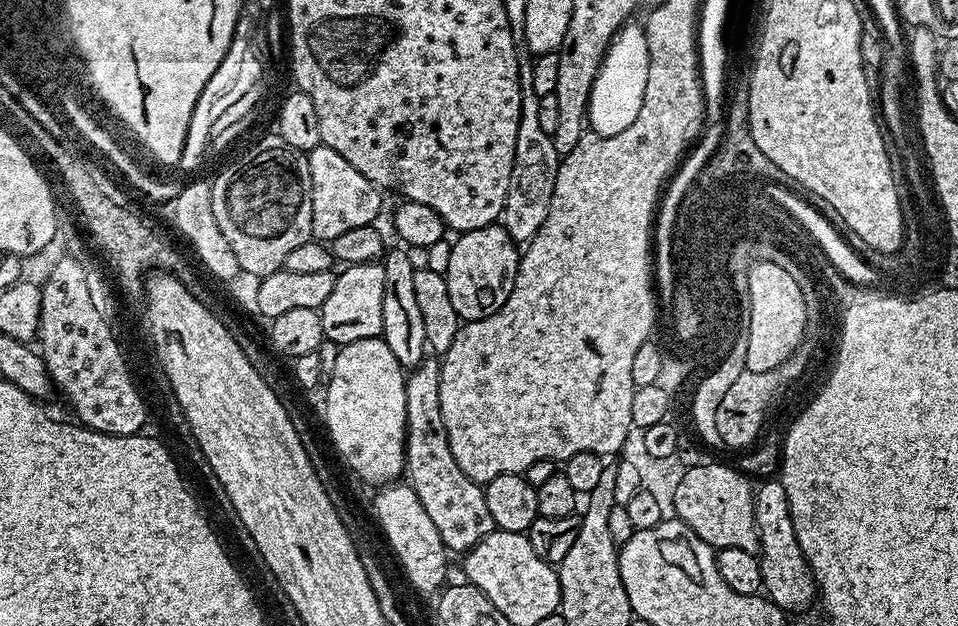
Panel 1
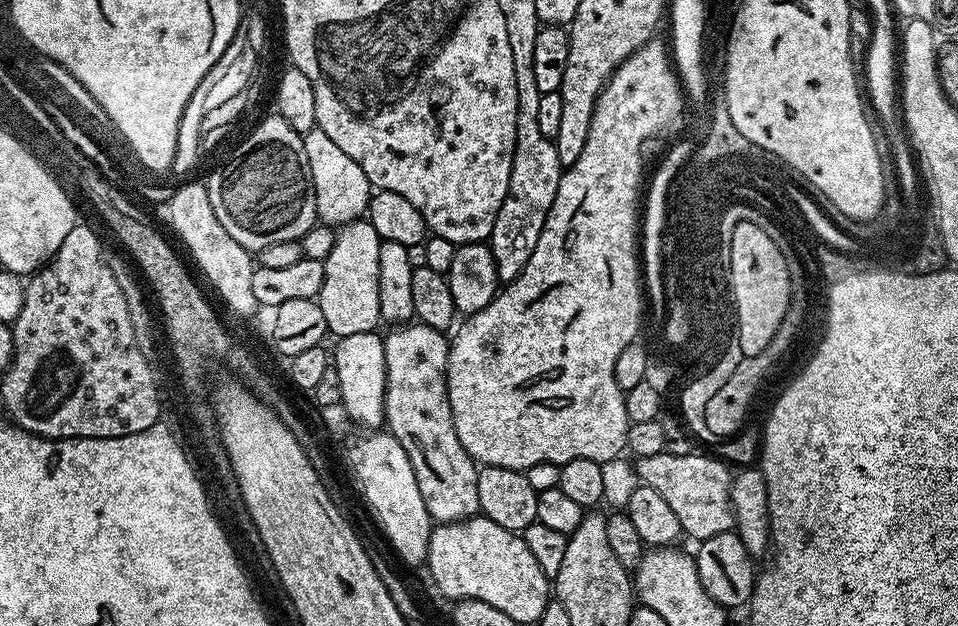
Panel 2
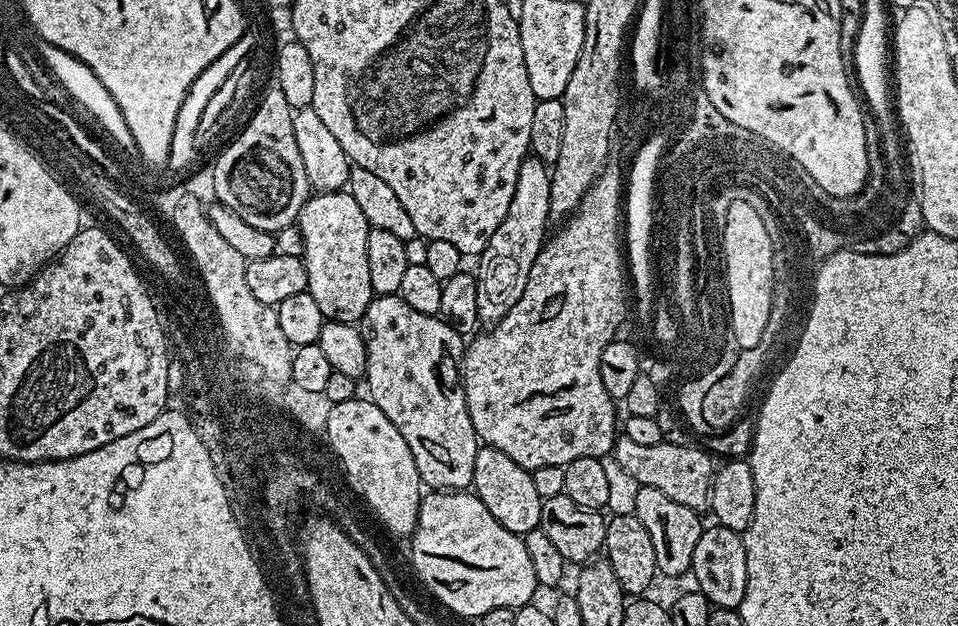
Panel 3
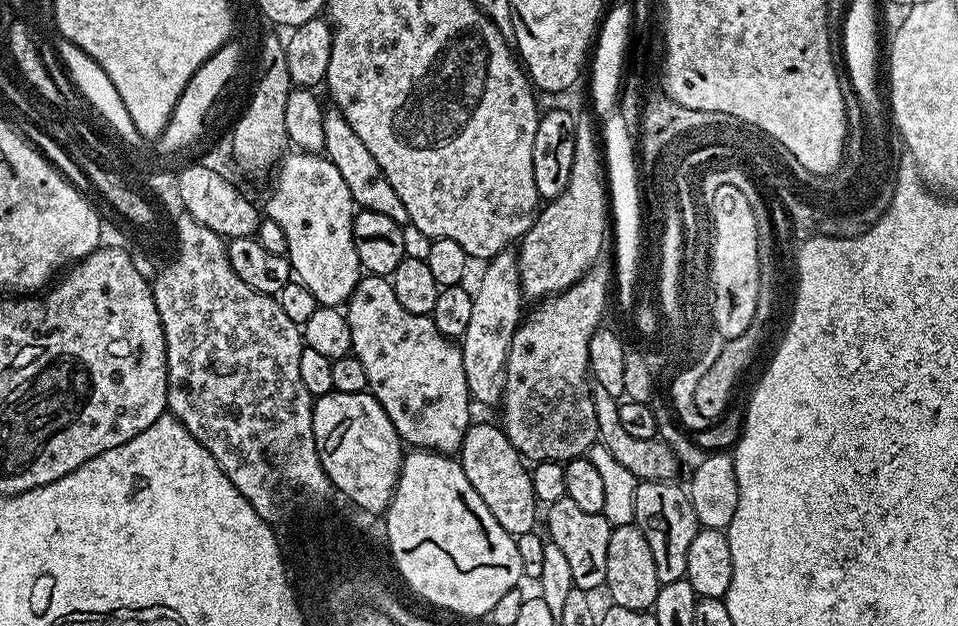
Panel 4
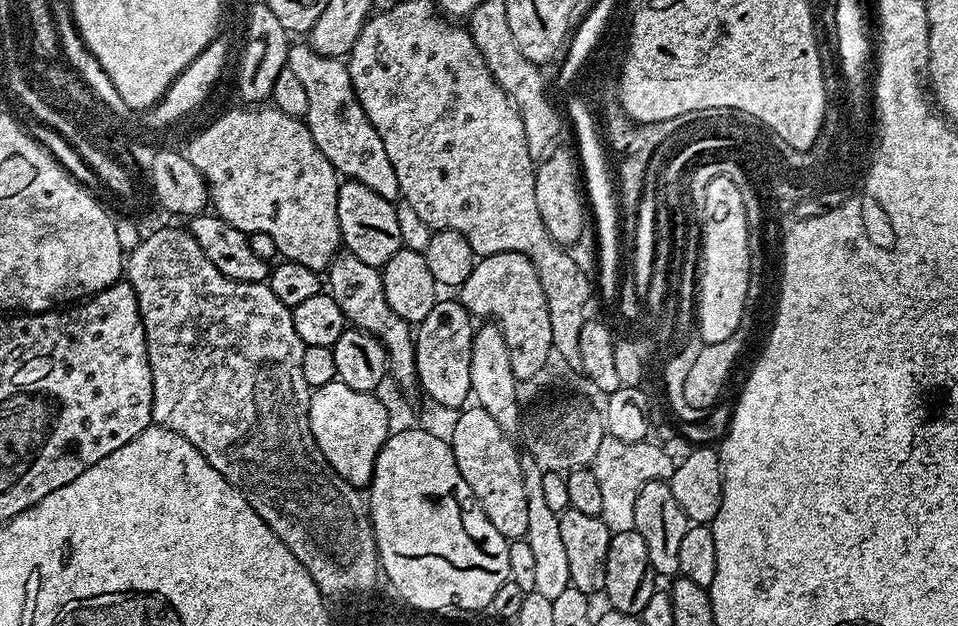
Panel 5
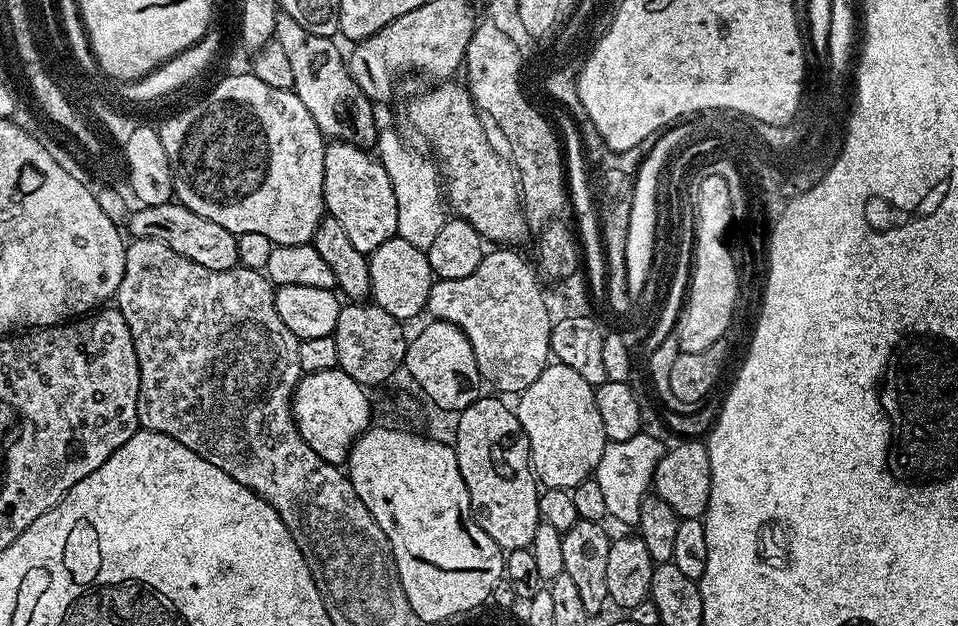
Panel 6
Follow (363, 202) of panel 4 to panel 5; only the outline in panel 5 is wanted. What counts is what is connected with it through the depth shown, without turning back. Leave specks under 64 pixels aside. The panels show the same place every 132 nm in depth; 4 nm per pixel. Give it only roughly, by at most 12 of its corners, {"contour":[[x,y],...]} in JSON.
{"contour":[[311,44],[286,66],[306,123],[344,180],[399,201],[398,174],[347,63]]}

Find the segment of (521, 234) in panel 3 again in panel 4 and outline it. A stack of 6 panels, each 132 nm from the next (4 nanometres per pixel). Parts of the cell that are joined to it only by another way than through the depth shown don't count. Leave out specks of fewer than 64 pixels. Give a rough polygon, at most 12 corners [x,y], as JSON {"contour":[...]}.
{"contour":[[517,253],[487,261],[460,353],[469,397],[499,405],[522,319]]}

